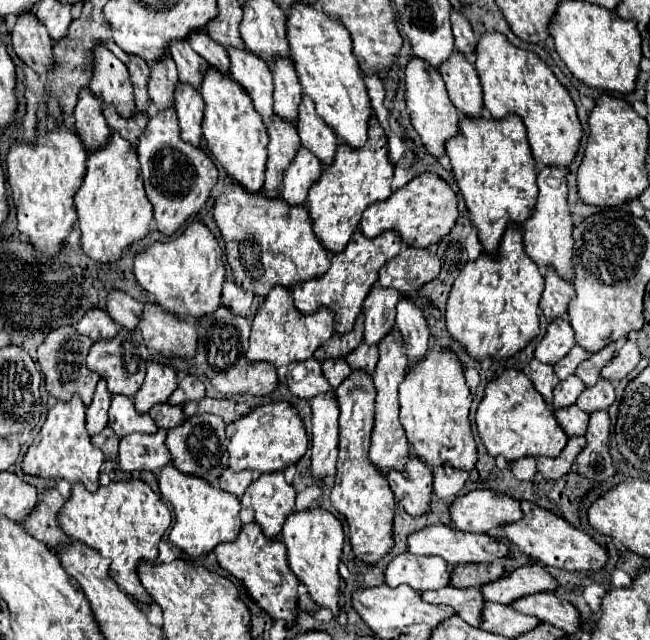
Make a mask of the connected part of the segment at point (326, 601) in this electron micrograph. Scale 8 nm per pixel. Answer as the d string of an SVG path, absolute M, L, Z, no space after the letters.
M313 508L305 512L293 512L283 526L281 540L287 546L287 558L293 574L307 586L311 598L315 604L325 606L333 612L333 616L339 616L339 564L343 554L343 526L341 522L323 508Z

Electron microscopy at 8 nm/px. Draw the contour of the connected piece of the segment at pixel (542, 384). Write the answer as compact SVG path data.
M533 360L529 364L529 378L535 384L537 392L545 398L545 402L551 404L551 400L553 400L553 388L559 384L559 378L553 372L553 366L545 366L545 364Z

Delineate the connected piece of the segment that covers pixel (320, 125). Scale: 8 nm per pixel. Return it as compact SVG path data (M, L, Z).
M307 96L301 102L297 130L299 130L301 144L307 150L311 150L321 160L323 166L329 166L335 158L337 136L333 134L333 130L329 126L325 126L325 122L321 122L319 114L315 112L313 100L309 100Z

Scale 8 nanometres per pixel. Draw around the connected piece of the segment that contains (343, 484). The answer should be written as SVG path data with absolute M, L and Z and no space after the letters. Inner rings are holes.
M363 370L351 372L351 376L341 382L335 390L339 402L339 462L337 462L337 476L331 488L331 504L339 510L349 526L349 538L353 552L365 564L377 564L387 552L393 548L393 514L395 502L385 476L371 466L367 458L369 438L373 430L373 402L375 402L375 388L371 376Z

